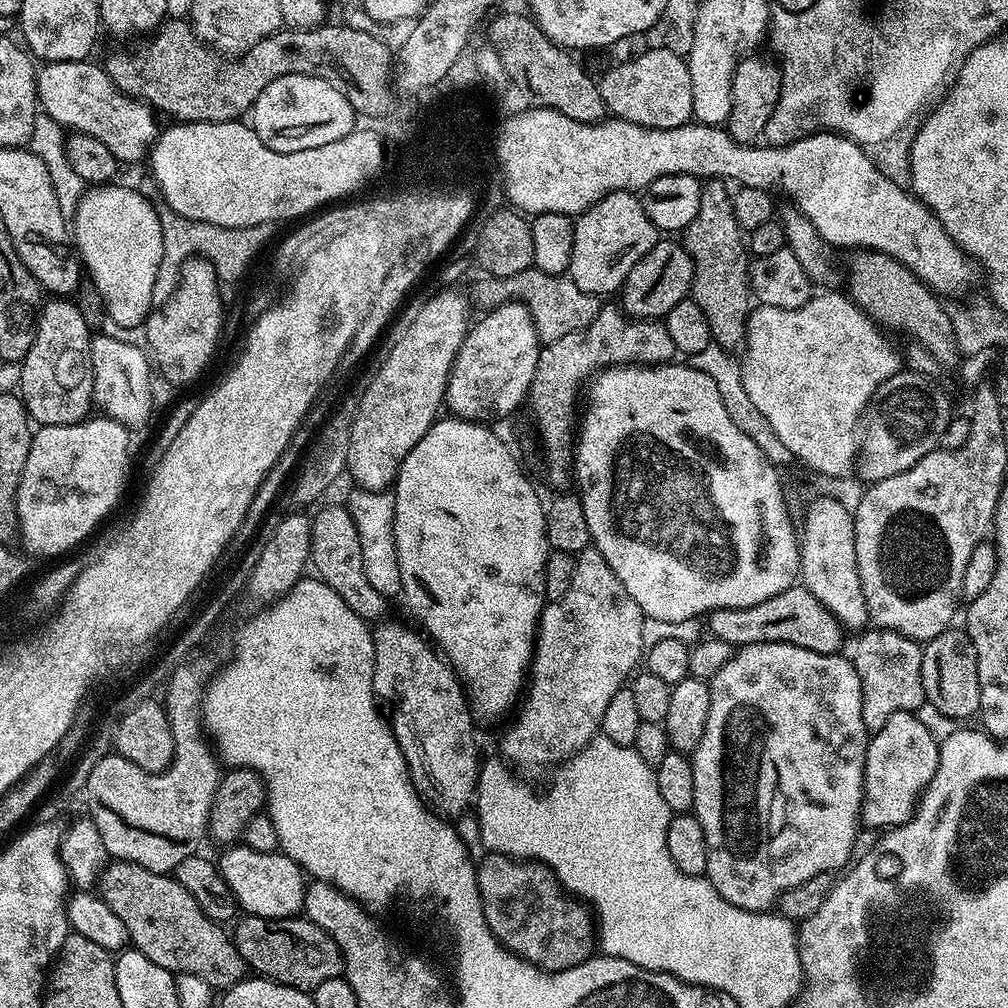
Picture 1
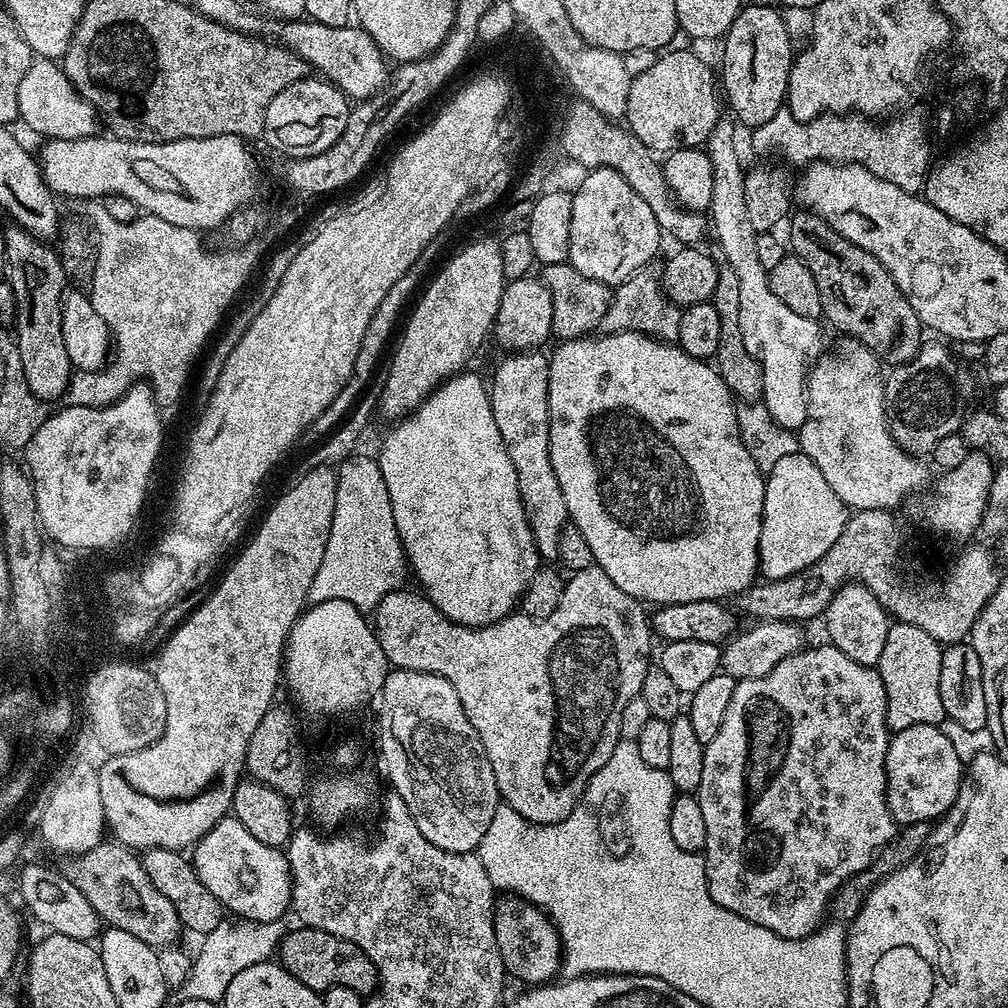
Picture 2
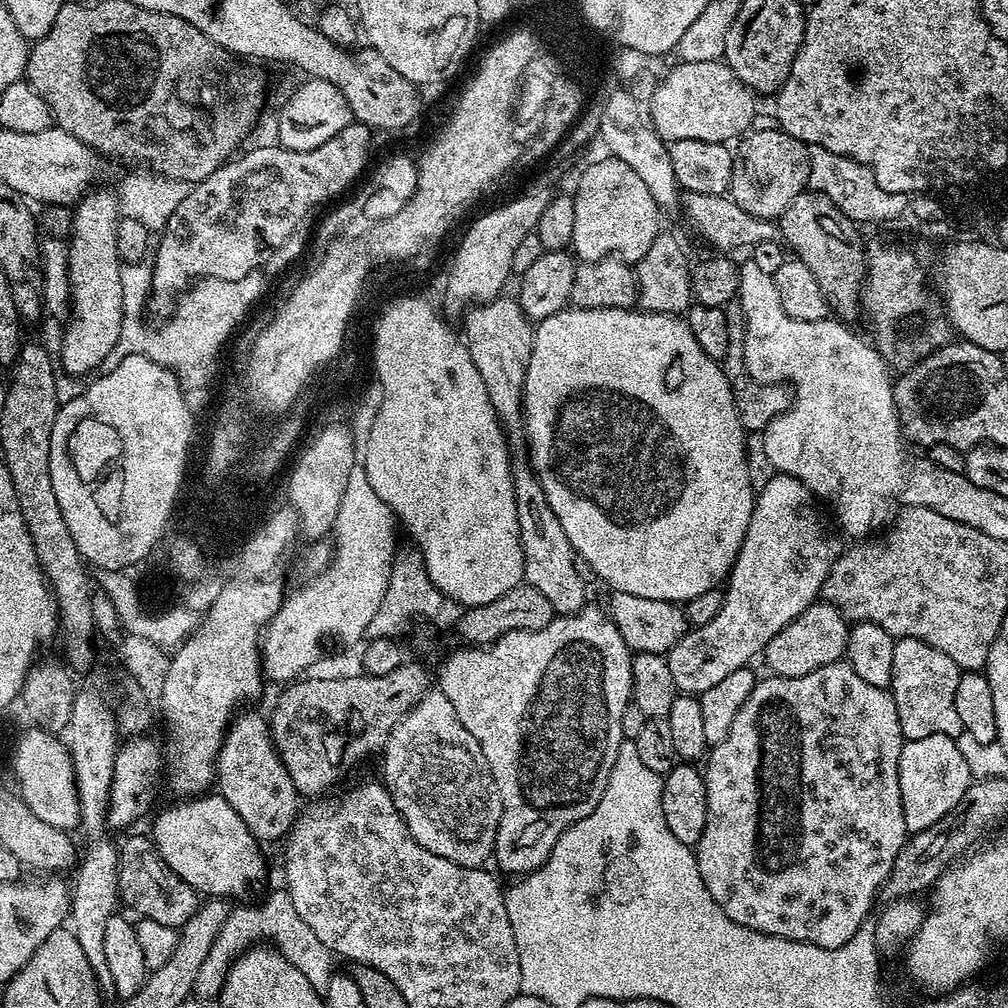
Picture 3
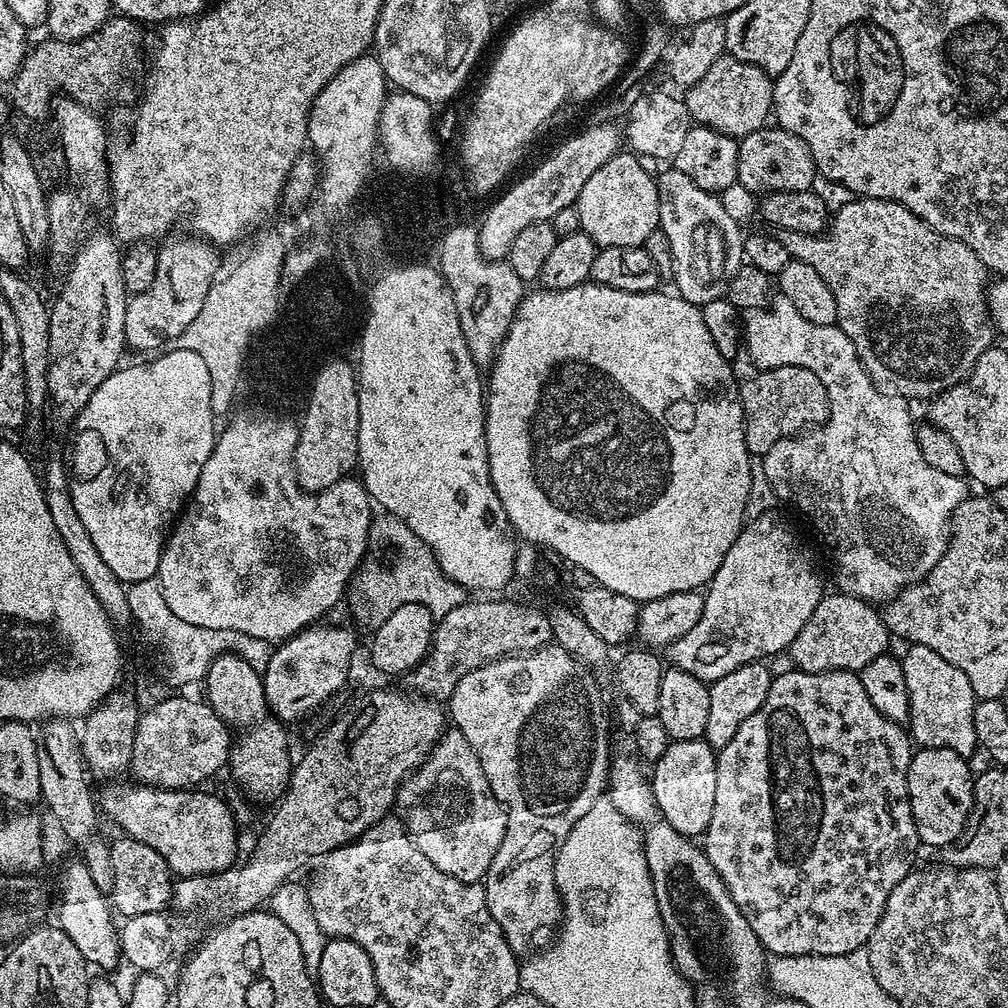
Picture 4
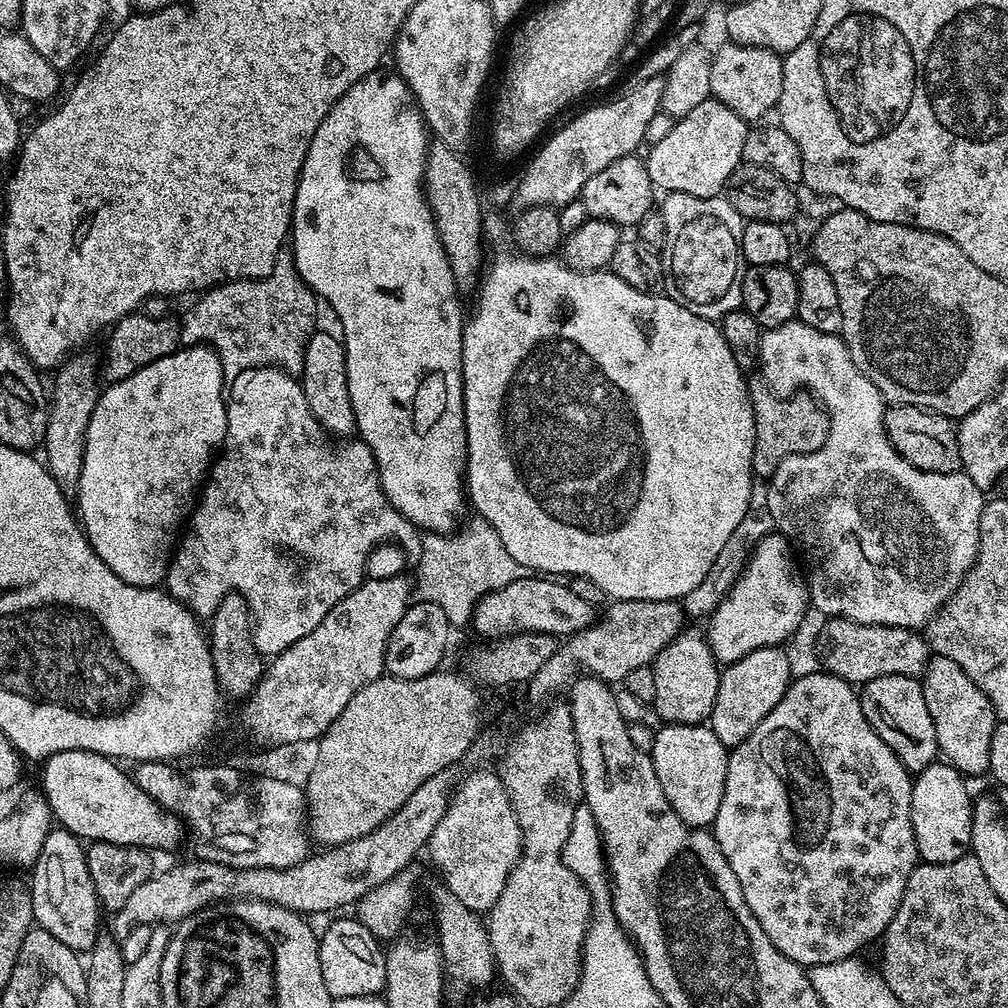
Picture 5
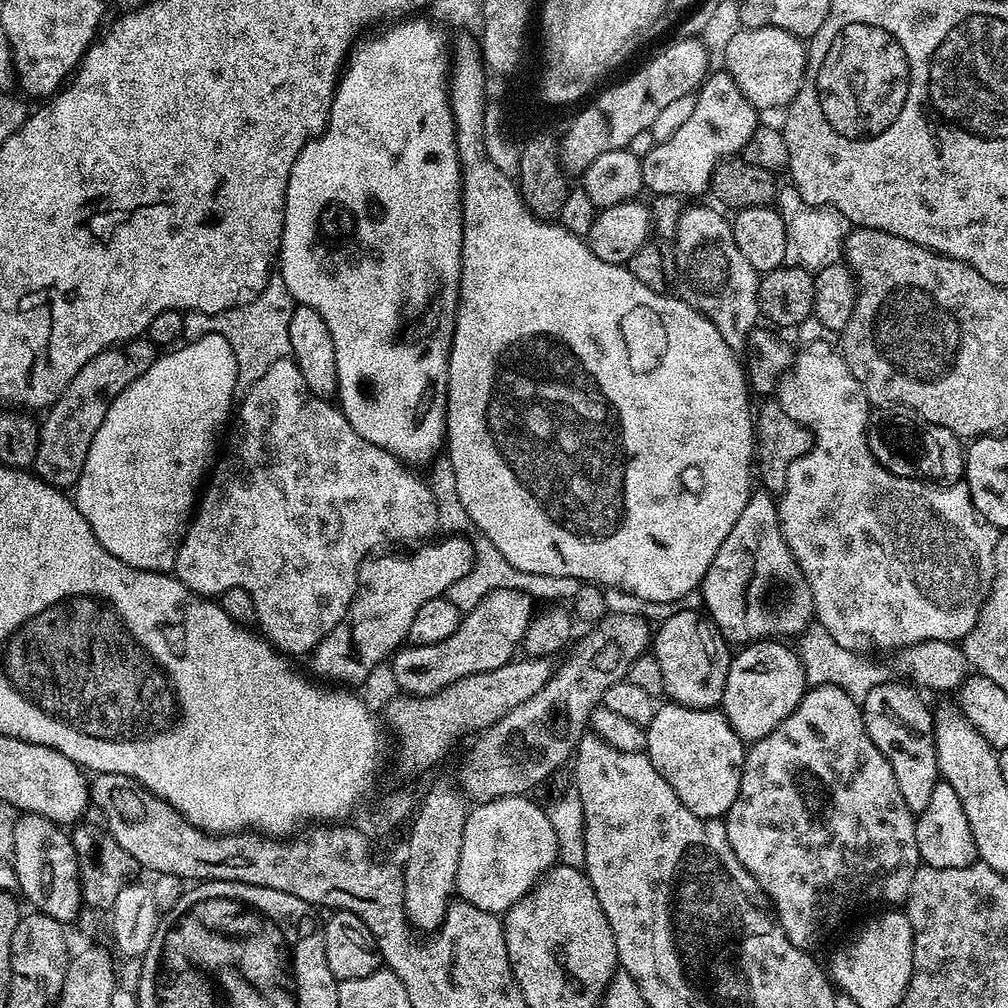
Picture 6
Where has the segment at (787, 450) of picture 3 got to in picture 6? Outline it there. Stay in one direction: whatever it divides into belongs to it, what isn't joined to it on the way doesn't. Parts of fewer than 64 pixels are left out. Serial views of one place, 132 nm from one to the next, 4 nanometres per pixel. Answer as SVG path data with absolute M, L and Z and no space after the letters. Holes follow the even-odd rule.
M812 344L795 353L792 366L784 374L778 389L778 403L794 422L804 425L814 437L812 451L798 458L790 466L790 474L786 474L786 486L778 496L778 511L780 513L780 529L784 535L786 546L794 554L806 582L810 586L814 620L826 628L827 633L838 642L839 646L855 649L859 640L869 640L880 648L899 650L907 644L917 644L927 640L963 641L970 630L978 622L980 608L992 589L992 579L996 577L996 541L998 530L974 506L970 498L970 490L963 482L929 482L913 480L910 476L895 476L886 470L874 458L868 445L868 422L870 405L868 395L862 390L858 378L846 366L843 355L835 347L828 344Z

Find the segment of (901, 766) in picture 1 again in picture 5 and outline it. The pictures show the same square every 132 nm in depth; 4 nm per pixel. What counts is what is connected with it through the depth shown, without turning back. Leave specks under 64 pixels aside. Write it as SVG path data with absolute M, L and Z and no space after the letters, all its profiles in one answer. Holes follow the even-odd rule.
M933 762L921 772L915 773L912 781L912 797L910 798L910 818L916 839L916 854L923 863L941 864L942 862L958 862L958 858L969 855L972 846L972 806L973 793L968 793L969 781L964 773L947 762Z

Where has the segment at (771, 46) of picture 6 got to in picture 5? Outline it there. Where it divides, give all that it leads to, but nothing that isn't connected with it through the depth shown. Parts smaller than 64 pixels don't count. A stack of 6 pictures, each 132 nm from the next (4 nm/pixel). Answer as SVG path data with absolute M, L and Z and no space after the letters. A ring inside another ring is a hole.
M731 42L724 44L710 66L711 99L722 102L742 119L756 122L759 116L766 115L771 108L773 111L779 105L783 69L784 61L779 52L754 46L744 48Z

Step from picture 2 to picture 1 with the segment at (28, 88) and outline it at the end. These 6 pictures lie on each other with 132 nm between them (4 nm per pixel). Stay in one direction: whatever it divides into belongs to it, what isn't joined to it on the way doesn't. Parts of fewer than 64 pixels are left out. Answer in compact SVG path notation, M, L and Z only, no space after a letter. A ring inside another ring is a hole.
M91 59L71 60L70 62L48 62L36 74L36 99L39 107L60 124L64 130L75 130L77 133L100 140L110 154L114 154L117 161L132 164L135 160L143 161L147 157L152 144L158 135L156 128L157 117L138 100L133 100L109 78L99 63L92 64Z

